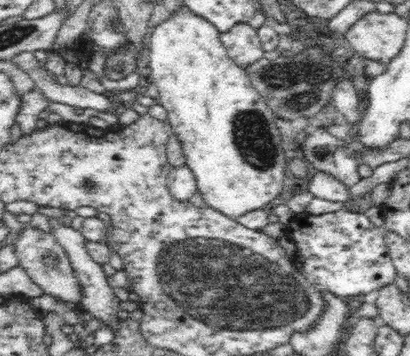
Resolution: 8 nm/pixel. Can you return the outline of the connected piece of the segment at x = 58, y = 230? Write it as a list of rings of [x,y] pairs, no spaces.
[[[50,218],[51,233],[55,236],[55,239],[63,246],[63,249],[67,252],[69,261],[73,266],[73,271],[77,280],[79,280],[80,287],[82,288],[81,303],[83,307],[93,315],[100,319],[105,325],[108,325],[113,331],[119,329],[120,319],[117,316],[119,313],[120,300],[116,297],[113,287],[109,285],[106,280],[105,273],[101,264],[98,264],[87,251],[86,239],[81,231],[75,230],[71,226],[63,226],[58,219]]]

